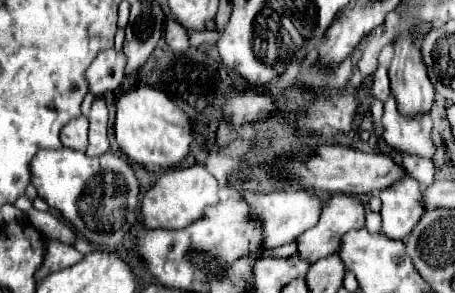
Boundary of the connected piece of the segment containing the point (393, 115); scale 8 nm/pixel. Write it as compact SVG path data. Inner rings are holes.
M390 96L388 102L384 102L382 126L384 126L384 140L390 148L432 160L432 154L436 152L436 146L432 142L432 120L428 114L406 118L400 116L396 110L396 102Z

